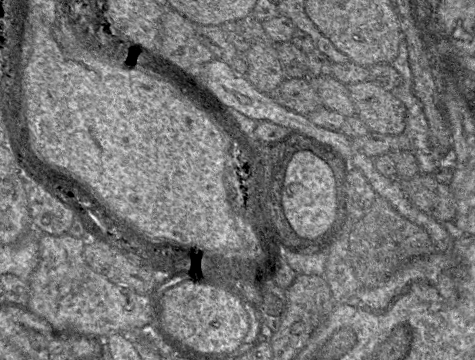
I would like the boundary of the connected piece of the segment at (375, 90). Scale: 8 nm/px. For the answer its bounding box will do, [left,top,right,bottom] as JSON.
[347,80,406,135]

